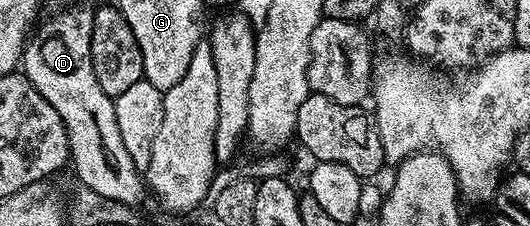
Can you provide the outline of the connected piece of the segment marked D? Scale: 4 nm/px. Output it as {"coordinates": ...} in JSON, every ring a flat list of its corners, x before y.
{"coordinates":[[87,17,70,20,48,37,40,48,25,51,22,70,62,118,67,130,69,159,84,184,82,186,104,200,122,202,136,210,148,198,147,183,122,141,115,99,102,90,94,73,91,41,91,21]]}

